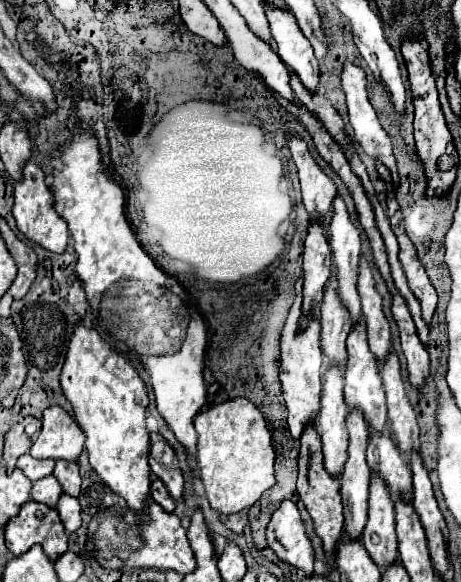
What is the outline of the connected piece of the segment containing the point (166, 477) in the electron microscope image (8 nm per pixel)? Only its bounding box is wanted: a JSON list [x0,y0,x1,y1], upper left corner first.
[150,457,184,501]

